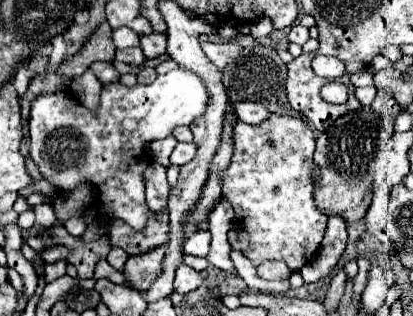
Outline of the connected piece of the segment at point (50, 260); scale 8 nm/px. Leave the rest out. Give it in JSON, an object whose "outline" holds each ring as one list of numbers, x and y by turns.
{"outline":[[62,245,53,246,51,249,41,253,41,257,47,264,53,264,58,261,61,257,66,257,69,250,67,247]]}

